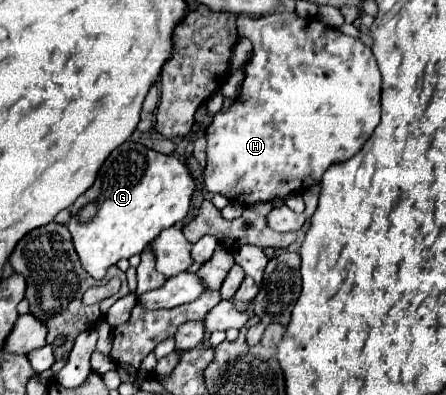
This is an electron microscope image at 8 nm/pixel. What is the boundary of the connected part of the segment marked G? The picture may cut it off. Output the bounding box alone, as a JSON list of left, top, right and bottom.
[68,141,196,279]

